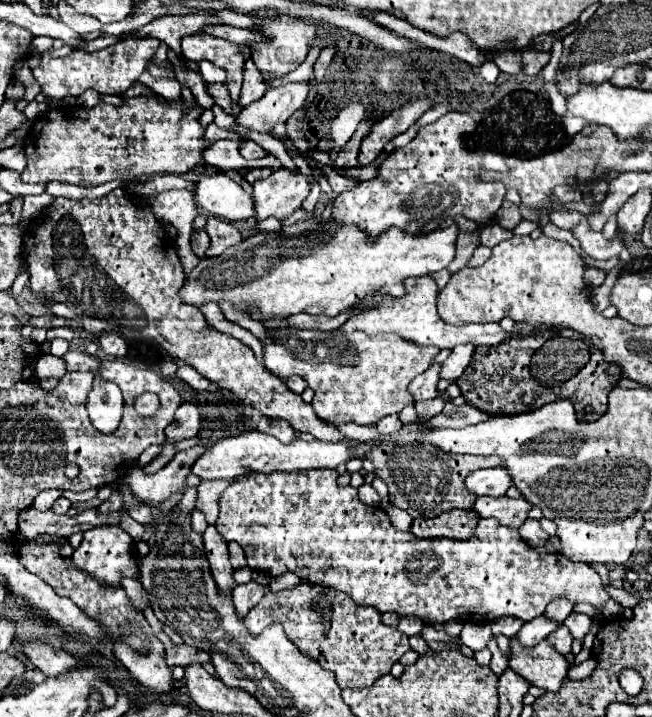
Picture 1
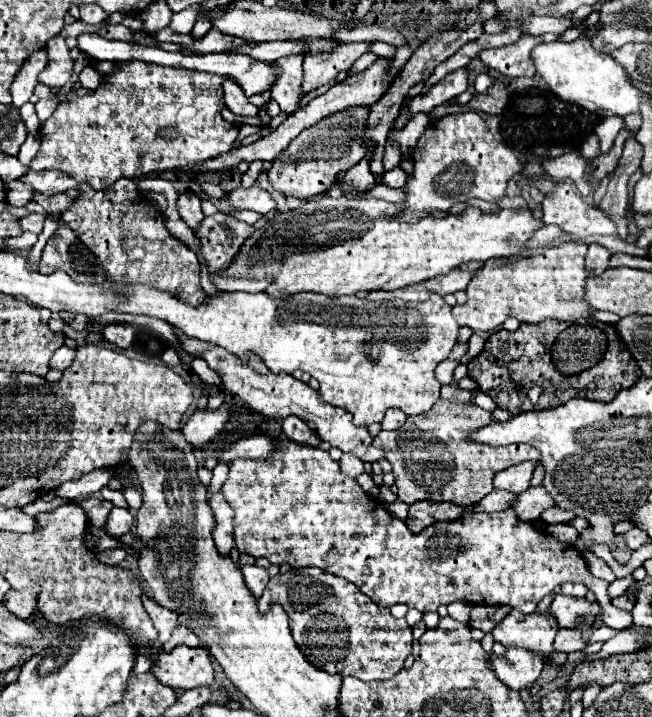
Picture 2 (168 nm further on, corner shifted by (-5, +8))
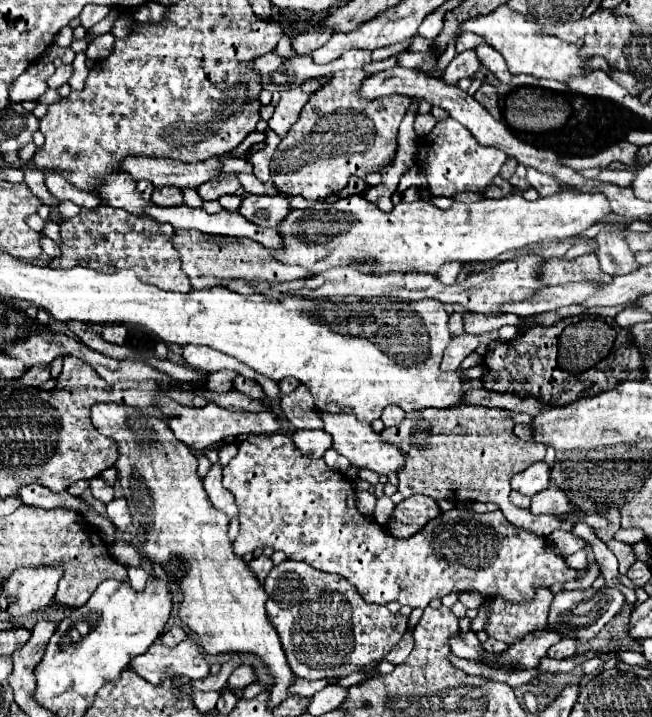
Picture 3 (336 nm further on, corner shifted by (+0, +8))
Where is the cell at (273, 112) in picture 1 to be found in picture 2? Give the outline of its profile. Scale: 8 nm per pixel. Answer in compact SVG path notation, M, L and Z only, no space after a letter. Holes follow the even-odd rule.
M338 42L330 52L316 52L304 56L304 92L312 92L318 86L330 82L340 70L350 70L350 66L370 50L370 42Z

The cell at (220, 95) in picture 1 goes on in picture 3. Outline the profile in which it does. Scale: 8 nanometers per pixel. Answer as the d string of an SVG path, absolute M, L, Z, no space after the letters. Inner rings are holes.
M239 174L239 182L243 184L247 194L265 194L265 184L259 182L253 174Z

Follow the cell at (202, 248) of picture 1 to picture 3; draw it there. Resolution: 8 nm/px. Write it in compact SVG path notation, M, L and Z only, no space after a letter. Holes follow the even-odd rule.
M173 186L157 188L153 192L153 202L159 206L179 206L179 204L183 204L183 192Z

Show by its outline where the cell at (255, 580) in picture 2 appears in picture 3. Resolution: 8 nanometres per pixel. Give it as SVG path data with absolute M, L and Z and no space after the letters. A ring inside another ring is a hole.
M259 556L259 558L253 558L253 560L249 562L249 568L251 568L251 572L257 576L257 580L263 582L263 580L267 578L267 574L271 572L273 562L271 562L271 558L267 558L267 556Z

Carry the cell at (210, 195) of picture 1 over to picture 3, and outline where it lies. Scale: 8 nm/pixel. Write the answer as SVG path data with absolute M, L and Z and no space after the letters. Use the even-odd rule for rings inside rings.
M245 196L243 204L237 210L241 216L259 226L275 228L289 214L289 196Z

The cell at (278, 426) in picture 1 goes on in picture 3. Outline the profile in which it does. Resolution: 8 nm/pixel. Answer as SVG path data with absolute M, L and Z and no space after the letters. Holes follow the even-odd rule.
M295 430L291 440L301 450L301 454L309 458L321 458L323 452L331 446L329 434L325 430Z

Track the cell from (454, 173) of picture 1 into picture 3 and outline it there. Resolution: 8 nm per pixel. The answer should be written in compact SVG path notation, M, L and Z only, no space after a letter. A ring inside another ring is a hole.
M451 117L437 122L435 128L424 138L428 142L419 142L417 156L419 166L429 182L429 192L433 196L455 196L467 190L485 192L485 188L493 182L507 160L507 154L499 148L477 144L473 134Z

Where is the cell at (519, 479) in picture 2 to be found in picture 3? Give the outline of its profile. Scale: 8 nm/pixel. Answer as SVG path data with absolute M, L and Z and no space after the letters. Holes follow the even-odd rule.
M535 462L533 466L525 468L523 472L517 472L511 478L511 488L525 496L533 496L547 486L549 486L549 466L545 462Z

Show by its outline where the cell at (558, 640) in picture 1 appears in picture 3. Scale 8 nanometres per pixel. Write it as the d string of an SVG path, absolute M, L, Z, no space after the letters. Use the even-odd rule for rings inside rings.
M561 638L557 644L553 644L553 648L549 648L547 656L549 658L557 658L557 660L563 660L563 658L569 658L575 654L575 648L577 648L577 642L573 638Z

